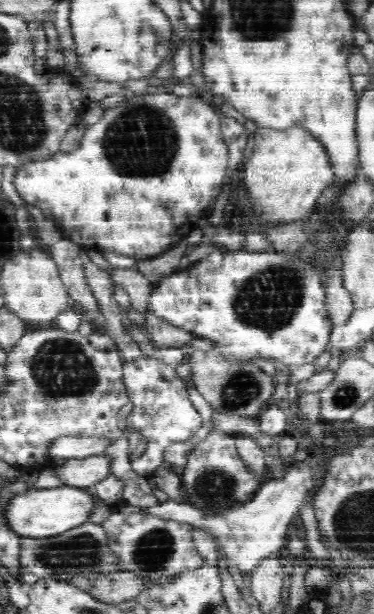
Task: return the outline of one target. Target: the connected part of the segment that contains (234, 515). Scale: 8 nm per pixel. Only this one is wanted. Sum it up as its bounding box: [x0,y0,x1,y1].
[143,454,320,576]

